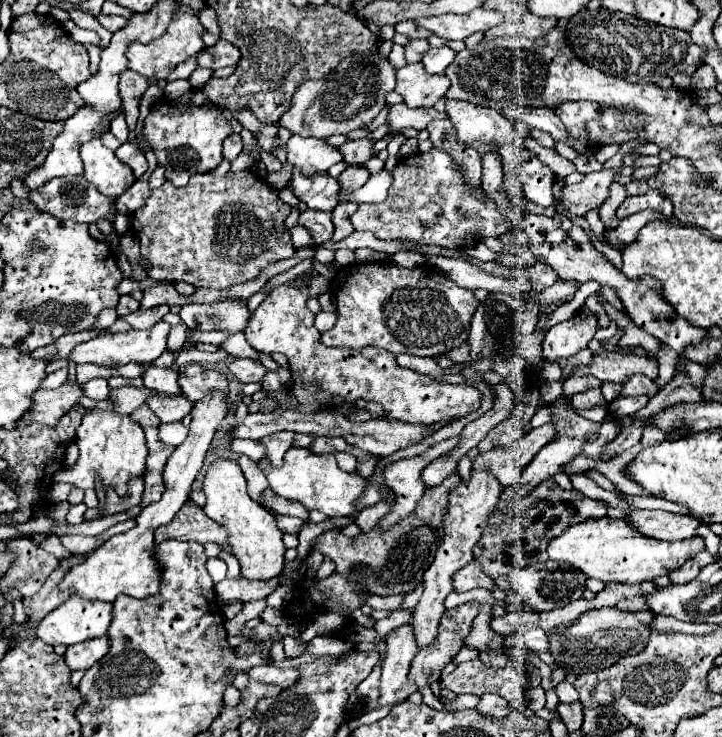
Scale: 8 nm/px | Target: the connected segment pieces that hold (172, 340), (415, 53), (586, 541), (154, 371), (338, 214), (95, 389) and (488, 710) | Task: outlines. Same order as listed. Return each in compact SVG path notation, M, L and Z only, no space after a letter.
M180 322L178 326L174 326L168 334L168 346L174 350L174 352L180 352L184 342L186 342L186 334L188 334L188 326L184 322Z
M410 40L410 44L404 48L406 50L406 60L408 64L416 64L416 62L422 62L424 54L428 52L428 42L426 40Z
M600 518L600 520L586 520L582 524L568 526L562 536L554 538L548 544L546 552L552 560L576 566L588 578L634 584L634 582L650 580L654 576L668 574L670 570L680 568L688 558L696 556L702 550L704 550L704 540L700 536L678 540L678 542L660 542L634 530L628 520Z
M152 366L142 374L146 388L156 390L156 392L164 392L168 396L182 396L184 394L178 384L178 378L180 378L180 374L172 368L154 368Z
M340 202L334 210L332 210L332 216L334 216L334 242L340 242L344 240L346 236L350 236L354 232L354 226L350 222L350 216L356 212L358 204L356 202Z
M92 378L90 382L84 384L84 392L92 400L108 400L110 398L108 380L104 380L104 378Z
M484 694L480 698L480 704L476 706L476 710L484 716L498 716L498 718L504 718L510 714L508 702L498 694Z

